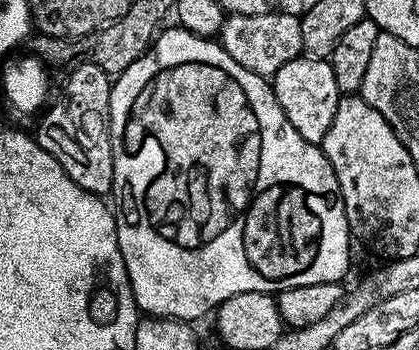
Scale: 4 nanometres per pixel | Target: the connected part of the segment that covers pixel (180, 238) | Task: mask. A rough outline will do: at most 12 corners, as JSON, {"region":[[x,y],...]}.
{"region":[[180,27],[109,90],[138,310],[344,282],[339,179]]}

